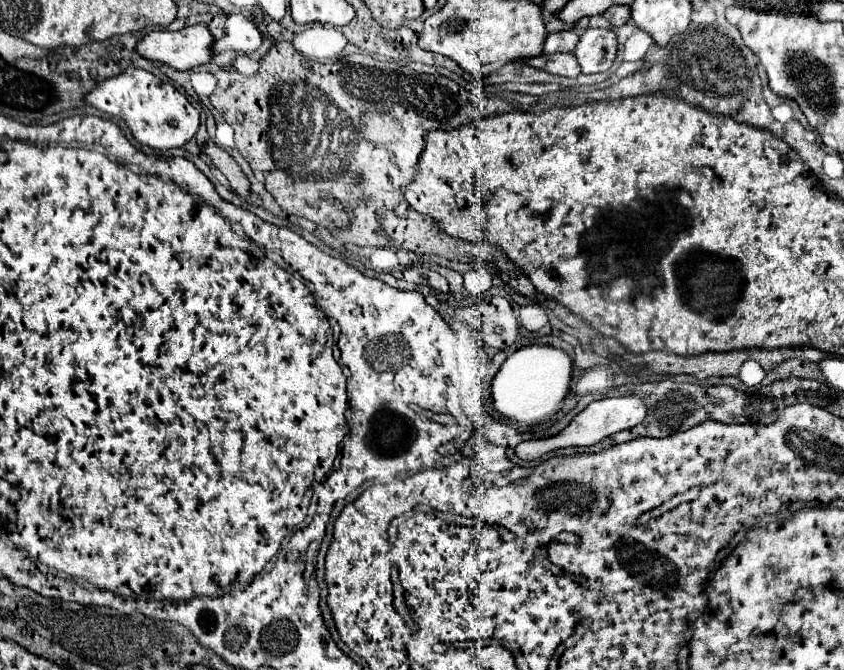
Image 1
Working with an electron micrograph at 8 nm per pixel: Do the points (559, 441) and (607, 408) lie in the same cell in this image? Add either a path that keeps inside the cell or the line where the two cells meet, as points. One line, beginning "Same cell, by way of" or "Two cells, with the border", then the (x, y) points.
Same cell, by way of (585, 433)

